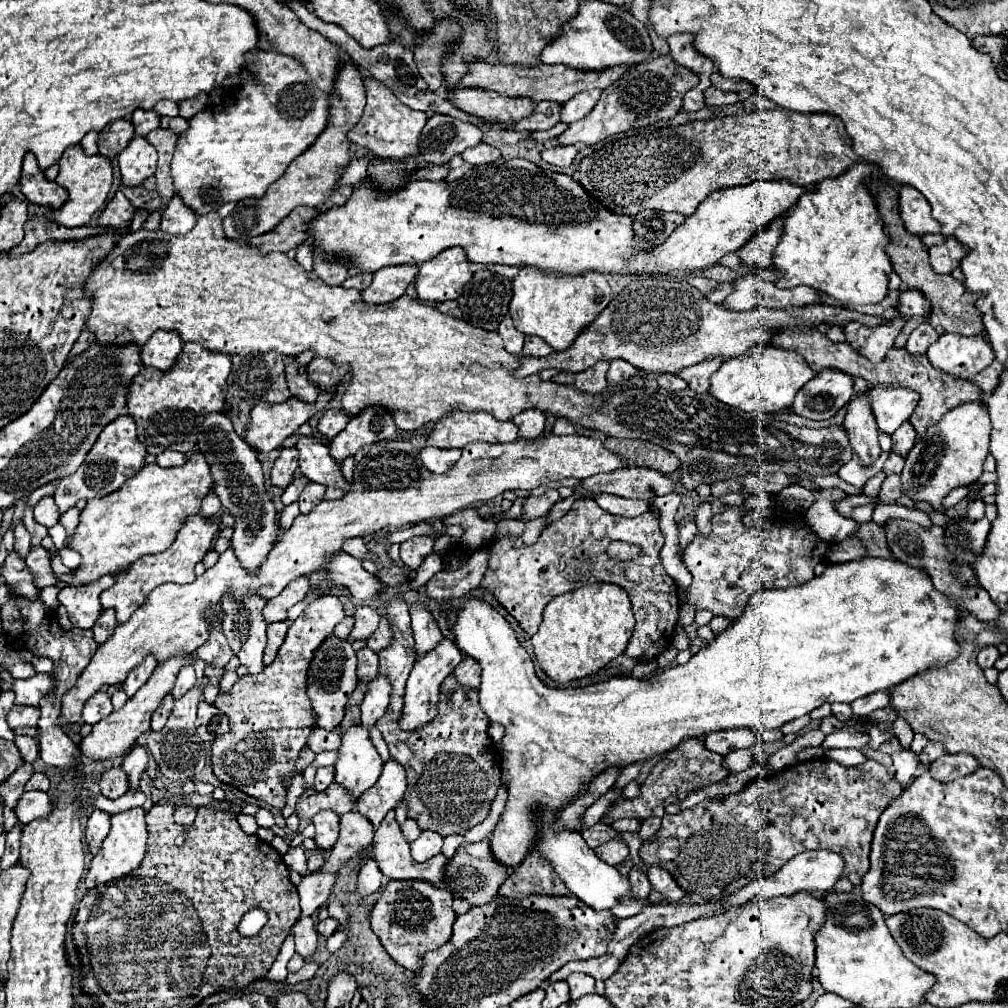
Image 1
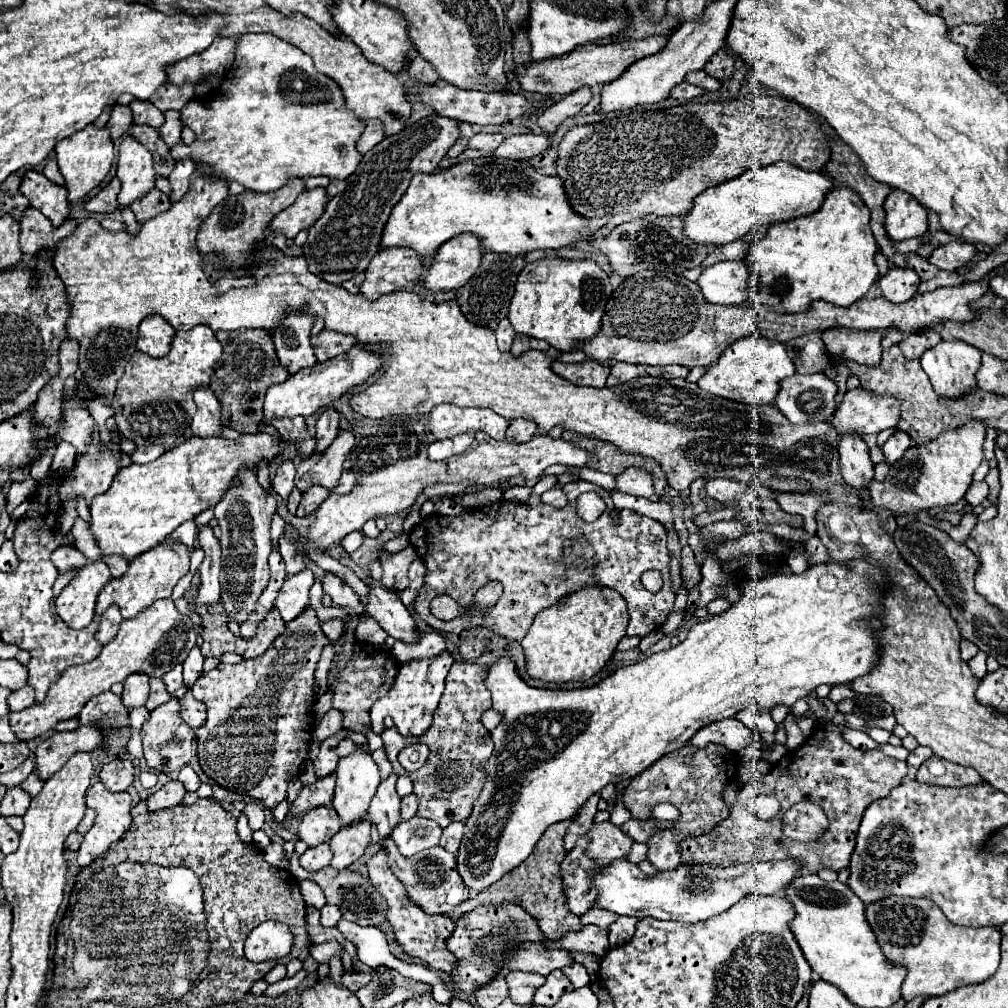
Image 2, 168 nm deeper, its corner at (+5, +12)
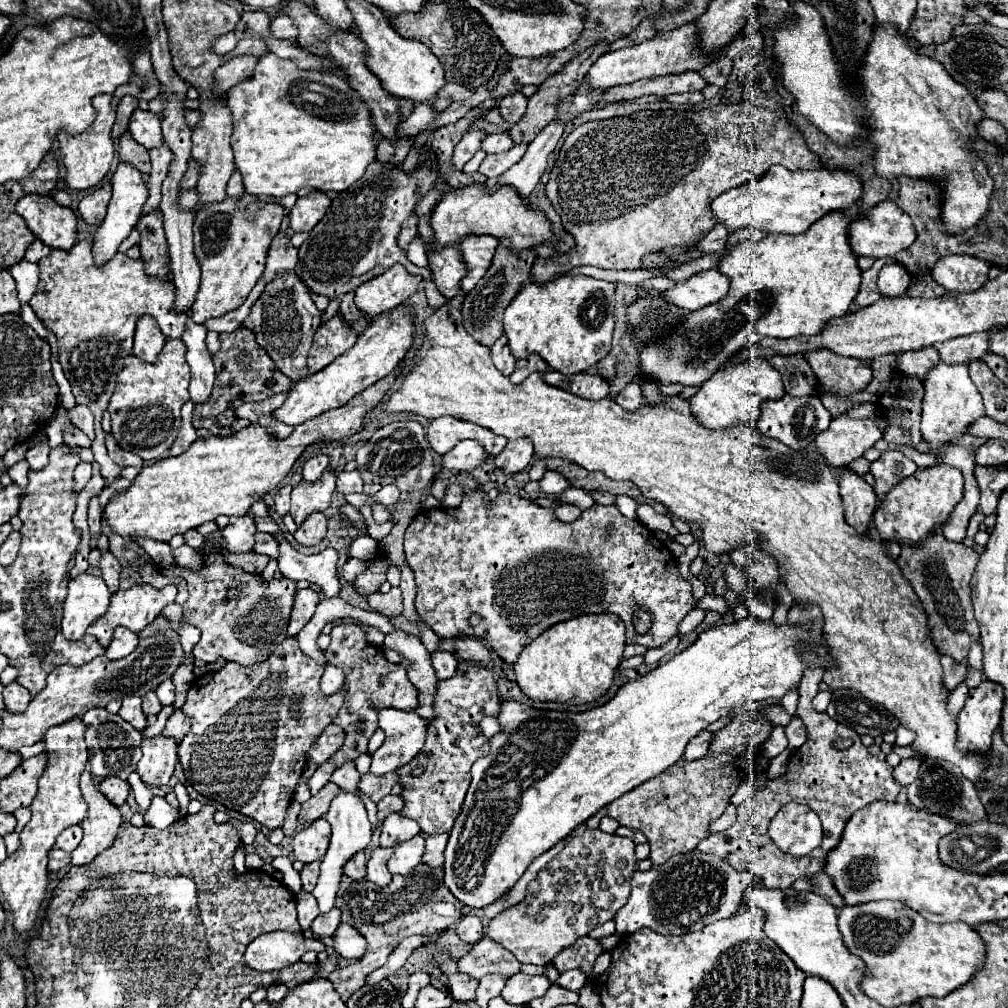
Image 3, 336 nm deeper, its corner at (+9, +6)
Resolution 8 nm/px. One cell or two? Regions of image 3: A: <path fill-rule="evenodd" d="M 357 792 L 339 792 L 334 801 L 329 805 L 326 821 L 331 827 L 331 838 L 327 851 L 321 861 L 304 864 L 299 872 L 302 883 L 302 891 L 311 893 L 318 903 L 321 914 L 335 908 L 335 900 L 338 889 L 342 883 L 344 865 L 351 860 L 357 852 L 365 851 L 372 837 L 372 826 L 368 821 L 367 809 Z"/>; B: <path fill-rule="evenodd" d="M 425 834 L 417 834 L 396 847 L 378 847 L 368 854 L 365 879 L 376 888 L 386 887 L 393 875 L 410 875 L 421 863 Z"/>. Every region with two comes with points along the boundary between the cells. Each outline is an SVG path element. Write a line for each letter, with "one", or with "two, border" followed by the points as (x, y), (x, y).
A: two, border (321, 861), (318, 866), (318, 876), (311, 892)
B: two, border (394, 848), (392, 855), (386, 863), (387, 869), (393, 874)

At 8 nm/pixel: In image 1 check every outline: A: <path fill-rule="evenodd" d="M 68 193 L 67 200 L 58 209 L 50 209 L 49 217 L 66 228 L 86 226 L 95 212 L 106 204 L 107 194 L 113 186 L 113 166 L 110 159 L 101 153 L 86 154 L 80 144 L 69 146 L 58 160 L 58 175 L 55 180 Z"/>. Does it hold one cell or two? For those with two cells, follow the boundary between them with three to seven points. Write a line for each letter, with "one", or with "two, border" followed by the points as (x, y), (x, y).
A: one

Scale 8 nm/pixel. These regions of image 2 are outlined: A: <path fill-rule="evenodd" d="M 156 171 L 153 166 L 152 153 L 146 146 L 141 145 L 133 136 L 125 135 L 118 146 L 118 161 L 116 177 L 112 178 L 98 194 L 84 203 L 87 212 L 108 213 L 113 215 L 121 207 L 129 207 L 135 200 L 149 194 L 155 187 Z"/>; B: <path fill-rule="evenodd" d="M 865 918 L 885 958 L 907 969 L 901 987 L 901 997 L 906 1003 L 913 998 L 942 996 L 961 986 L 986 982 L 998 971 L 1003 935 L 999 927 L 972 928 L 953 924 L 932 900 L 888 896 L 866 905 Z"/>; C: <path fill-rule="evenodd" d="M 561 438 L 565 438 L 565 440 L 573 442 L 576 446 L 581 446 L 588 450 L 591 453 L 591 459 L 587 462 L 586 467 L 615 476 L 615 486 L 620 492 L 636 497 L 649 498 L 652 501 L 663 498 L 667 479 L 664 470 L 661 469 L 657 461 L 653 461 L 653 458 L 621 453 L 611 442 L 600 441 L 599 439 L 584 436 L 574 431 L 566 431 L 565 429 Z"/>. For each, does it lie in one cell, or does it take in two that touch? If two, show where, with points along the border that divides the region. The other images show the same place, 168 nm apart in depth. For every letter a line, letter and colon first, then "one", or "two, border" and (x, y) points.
A: two, border (116, 176), (120, 182), (116, 197), (120, 207)
B: one
C: two, border (615, 476), (630, 466), (644, 468), (652, 475), (654, 493), (659, 498)

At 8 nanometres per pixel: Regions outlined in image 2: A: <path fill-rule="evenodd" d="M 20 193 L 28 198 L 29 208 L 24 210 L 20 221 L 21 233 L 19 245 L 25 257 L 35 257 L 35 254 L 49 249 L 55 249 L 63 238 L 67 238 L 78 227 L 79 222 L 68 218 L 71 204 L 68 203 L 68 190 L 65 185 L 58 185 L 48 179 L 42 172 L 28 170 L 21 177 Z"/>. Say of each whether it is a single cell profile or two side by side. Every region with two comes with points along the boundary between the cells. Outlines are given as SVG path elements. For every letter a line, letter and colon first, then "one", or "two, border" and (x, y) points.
A: two, border (29, 206), (36, 207), (53, 225), (59, 225), (67, 217)

